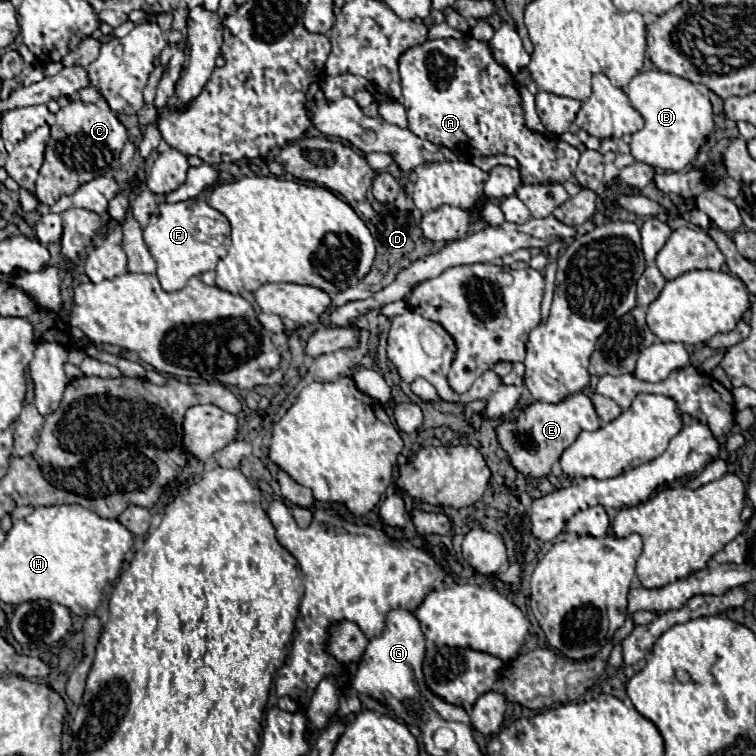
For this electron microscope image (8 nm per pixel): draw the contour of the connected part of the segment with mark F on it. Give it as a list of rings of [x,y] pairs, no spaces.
[[[202,198],[174,204],[162,202],[152,212],[150,222],[144,228],[144,242],[158,264],[156,274],[162,288],[166,292],[174,292],[182,290],[192,276],[200,276],[202,272],[216,268],[216,262],[230,246],[230,224]]]

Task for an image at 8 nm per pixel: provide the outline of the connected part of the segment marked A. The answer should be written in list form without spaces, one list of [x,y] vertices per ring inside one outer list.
[[[440,38],[440,40],[428,40],[420,46],[414,46],[406,50],[400,56],[400,70],[402,70],[402,94],[404,94],[404,106],[408,114],[408,128],[424,140],[430,140],[432,144],[446,146],[450,150],[462,148],[470,156],[490,156],[490,154],[508,154],[514,156],[520,162],[520,176],[526,184],[538,184],[546,180],[566,182],[572,178],[574,168],[578,164],[578,150],[562,140],[548,138],[544,134],[530,132],[524,126],[524,112],[520,106],[520,94],[518,94],[518,82],[506,68],[502,68],[490,52],[490,46],[486,42],[480,42],[476,38],[466,38],[464,42],[458,42],[454,38]]]

